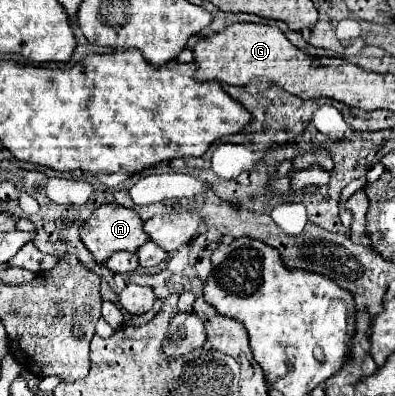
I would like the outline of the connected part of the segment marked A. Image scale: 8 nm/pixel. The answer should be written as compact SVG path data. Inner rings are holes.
M103 204L91 214L87 222L81 224L79 238L87 246L87 250L93 254L95 262L105 262L113 252L119 252L119 250L135 252L139 246L143 246L145 230L143 230L143 220L131 208L117 206L117 204Z

